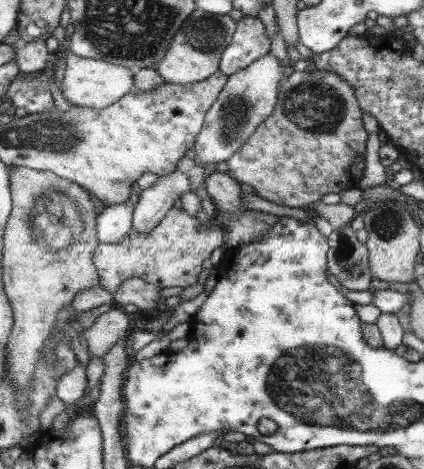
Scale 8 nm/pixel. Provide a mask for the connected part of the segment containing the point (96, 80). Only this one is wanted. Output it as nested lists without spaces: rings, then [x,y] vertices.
[[[69,48],[62,54],[65,58],[65,71],[60,90],[63,98],[73,105],[93,109],[107,108],[133,89],[133,72],[123,66],[103,62],[101,59],[81,58]]]

